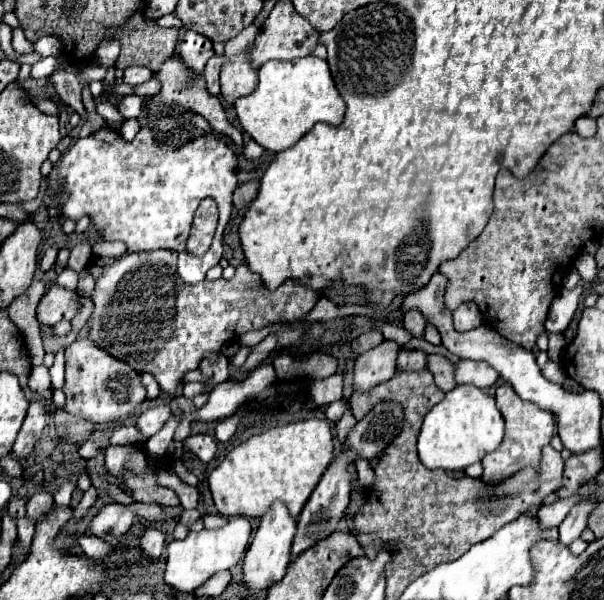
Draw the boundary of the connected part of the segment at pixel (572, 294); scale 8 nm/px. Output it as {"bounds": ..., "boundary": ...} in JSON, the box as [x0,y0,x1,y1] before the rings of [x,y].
{"bounds":[546,278,584,332],"boundary":[[[580,278],[580,282],[576,284],[576,288],[560,290],[560,296],[552,300],[550,312],[548,312],[548,320],[546,320],[546,332],[564,332],[564,328],[570,324],[576,306],[578,306],[578,298],[584,290],[584,280]]]}

